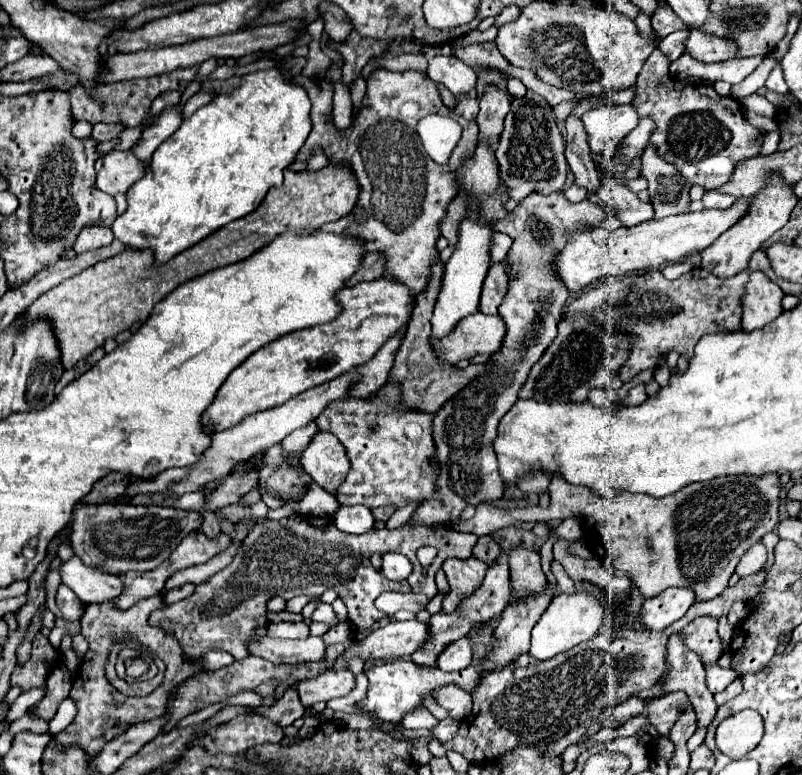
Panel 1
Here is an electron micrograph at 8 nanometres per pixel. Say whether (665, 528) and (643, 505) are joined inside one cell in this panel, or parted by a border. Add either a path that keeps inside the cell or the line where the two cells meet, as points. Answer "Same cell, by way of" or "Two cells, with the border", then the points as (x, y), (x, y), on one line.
Same cell, by way of (667, 526)

